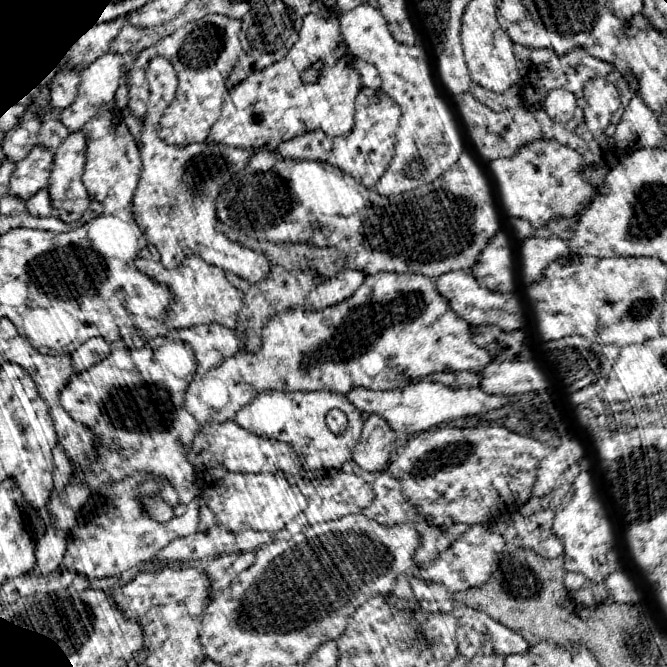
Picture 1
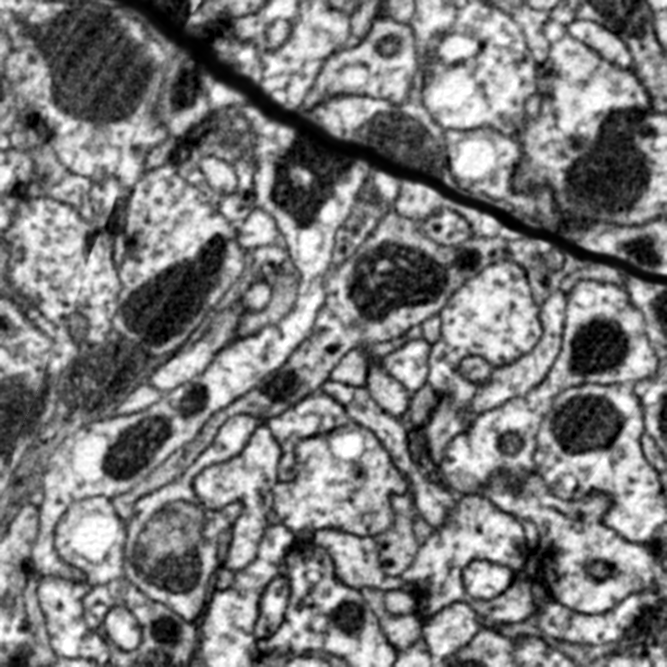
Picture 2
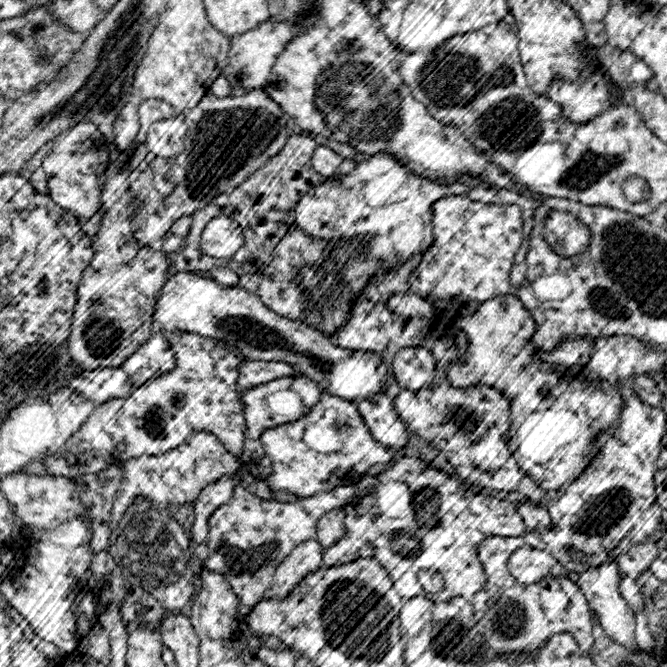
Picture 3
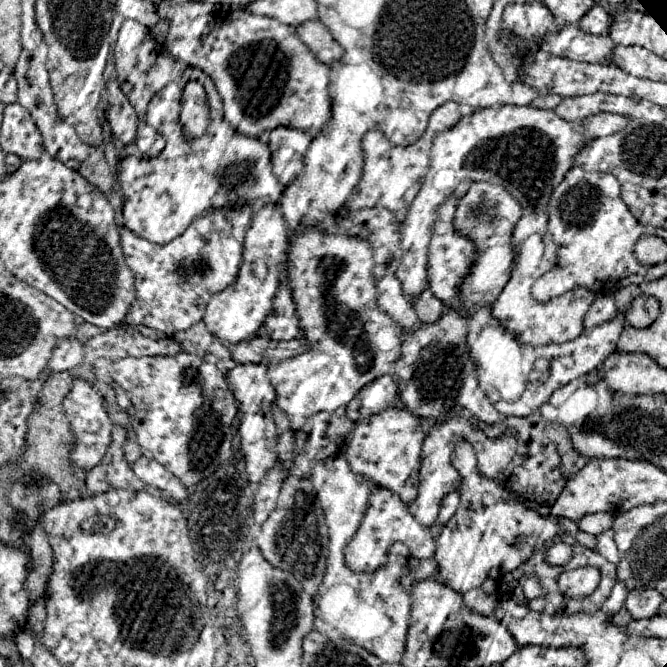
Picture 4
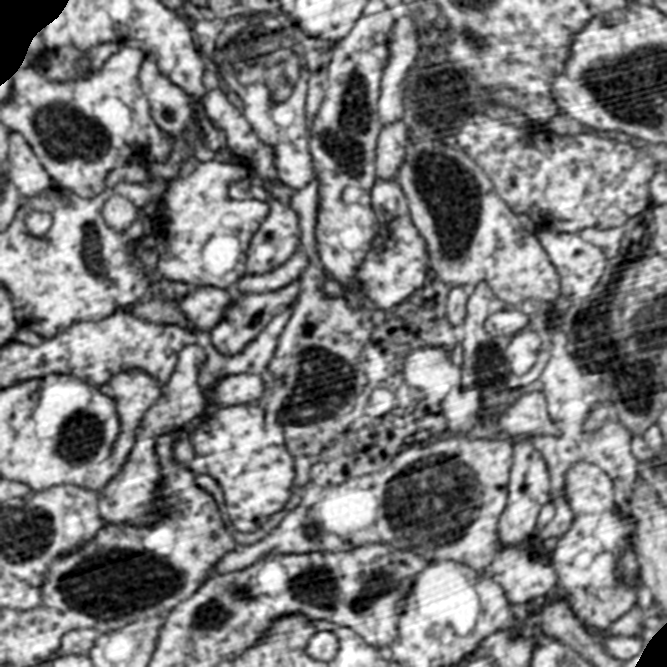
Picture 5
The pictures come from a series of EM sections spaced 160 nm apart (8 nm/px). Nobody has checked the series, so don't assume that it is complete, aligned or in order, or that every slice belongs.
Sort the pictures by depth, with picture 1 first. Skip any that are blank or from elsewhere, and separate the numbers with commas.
1, 4, 2, 5, 3

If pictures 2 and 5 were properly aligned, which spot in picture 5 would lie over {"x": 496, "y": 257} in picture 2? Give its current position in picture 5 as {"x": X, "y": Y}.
{"x": 285, "y": 476}

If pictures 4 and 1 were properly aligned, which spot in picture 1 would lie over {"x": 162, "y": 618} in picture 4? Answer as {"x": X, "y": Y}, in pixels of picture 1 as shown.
{"x": 649, "y": 481}

